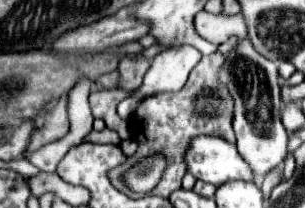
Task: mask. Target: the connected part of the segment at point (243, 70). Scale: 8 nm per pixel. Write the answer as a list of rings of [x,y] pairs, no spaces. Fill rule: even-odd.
[[[249,40],[235,44],[231,58],[225,60],[219,72],[221,84],[225,84],[235,100],[233,128],[237,134],[237,150],[249,162],[257,182],[287,158],[287,130],[281,124],[281,94],[277,66],[257,54]]]

